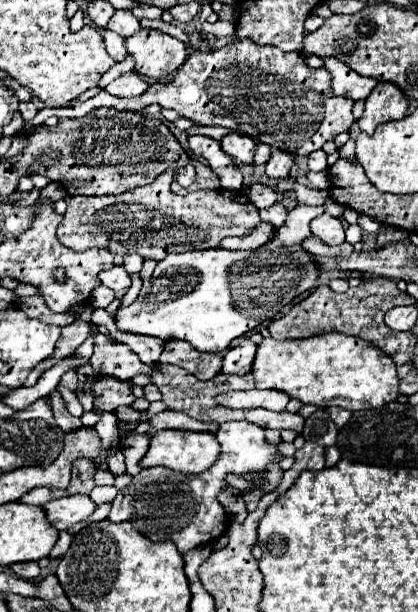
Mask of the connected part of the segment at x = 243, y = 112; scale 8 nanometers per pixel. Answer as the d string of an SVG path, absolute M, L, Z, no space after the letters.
M233 40L213 52L191 52L171 84L153 84L147 94L131 100L115 100L101 90L85 102L73 102L61 108L45 106L33 120L24 122L21 133L44 124L49 116L83 118L101 106L119 112L139 112L149 104L173 108L179 116L199 126L223 126L253 136L259 142L297 156L309 156L321 150L325 142L335 140L337 134L347 132L355 122L351 112L353 100L343 100L331 92L331 74L325 68L315 70L305 66L301 54L295 52L289 54L275 46L257 46L251 40Z

